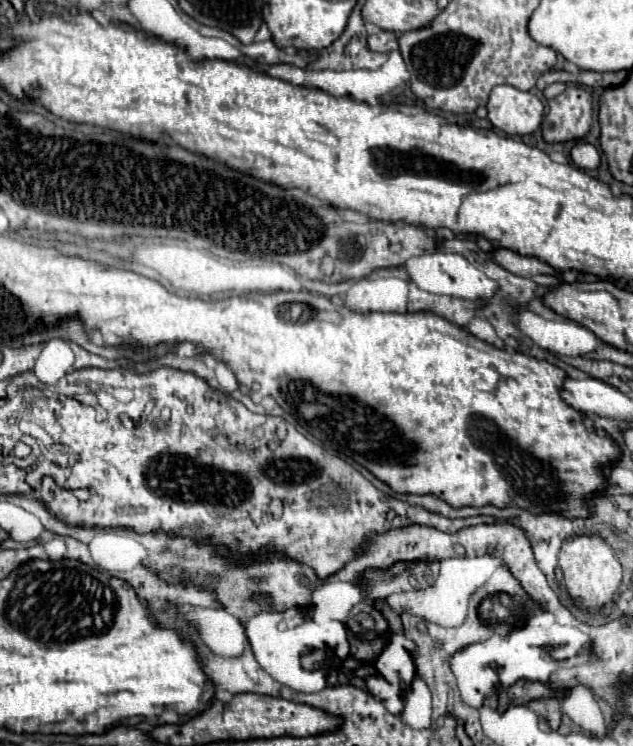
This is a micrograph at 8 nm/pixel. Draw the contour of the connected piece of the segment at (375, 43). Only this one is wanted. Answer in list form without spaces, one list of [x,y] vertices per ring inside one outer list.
[[[380,31],[380,33],[368,37],[368,47],[370,47],[370,51],[390,53],[390,51],[398,49],[398,37],[392,31]]]

